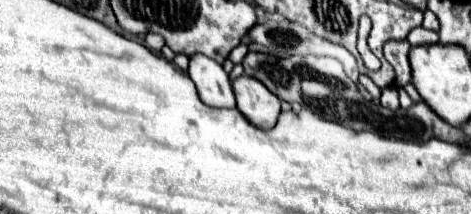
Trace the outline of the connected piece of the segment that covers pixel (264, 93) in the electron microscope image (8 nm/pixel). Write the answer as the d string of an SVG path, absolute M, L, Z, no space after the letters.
M241 76L235 80L237 110L257 128L271 130L281 114L281 100L275 98L261 82Z

